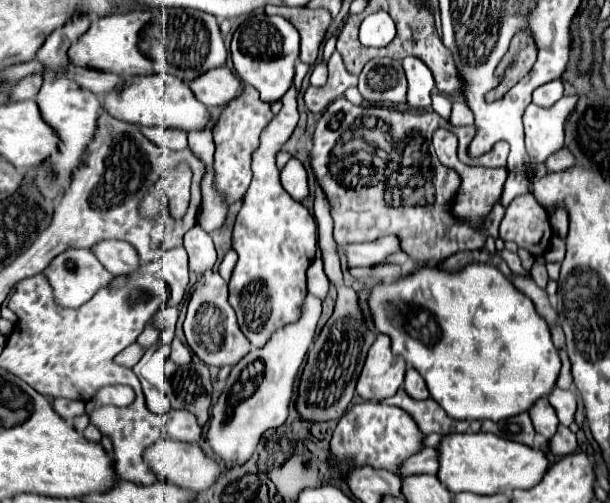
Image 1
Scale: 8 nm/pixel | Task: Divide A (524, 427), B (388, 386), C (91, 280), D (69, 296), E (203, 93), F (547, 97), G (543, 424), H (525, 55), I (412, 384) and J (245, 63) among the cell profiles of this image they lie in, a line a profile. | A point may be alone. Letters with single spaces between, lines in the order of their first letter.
A
B
C D
E
F
G
H
I
J

